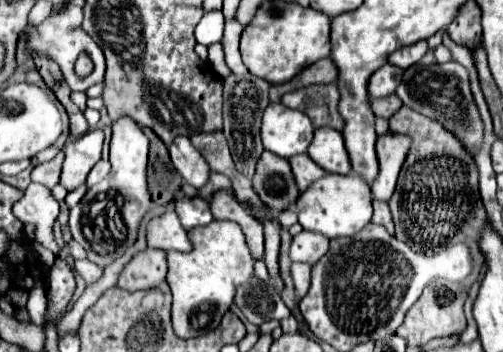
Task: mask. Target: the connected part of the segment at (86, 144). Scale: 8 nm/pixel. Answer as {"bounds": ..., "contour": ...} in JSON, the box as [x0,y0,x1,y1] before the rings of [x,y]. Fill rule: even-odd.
{"bounds":[60,129,104,191],"contour":[[[94,129],[82,135],[80,139],[64,145],[66,159],[64,159],[60,181],[68,191],[72,191],[74,185],[84,183],[90,169],[100,161],[102,141],[104,141],[102,129]]]}

